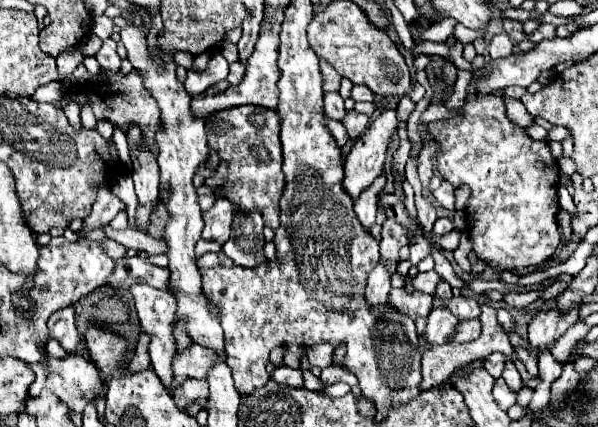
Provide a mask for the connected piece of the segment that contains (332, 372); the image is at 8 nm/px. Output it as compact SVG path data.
M328 366L328 368L324 368L322 374L320 374L320 378L322 378L322 382L326 382L326 384L328 384L328 382L330 382L330 384L346 382L346 384L350 384L350 386L356 384L354 376L352 376L350 372L346 372L346 368L338 368L338 366Z

